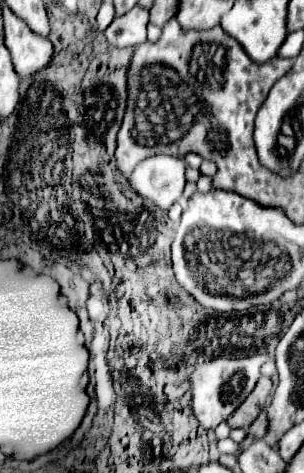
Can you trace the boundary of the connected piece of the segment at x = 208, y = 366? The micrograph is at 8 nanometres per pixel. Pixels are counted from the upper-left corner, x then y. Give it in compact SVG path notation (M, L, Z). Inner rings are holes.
M250 355L242 359L218 357L212 361L204 361L194 367L190 375L190 391L192 391L192 413L204 429L216 429L222 421L230 417L230 413L244 401L244 397L254 389L260 377L260 365L268 359L268 355Z

